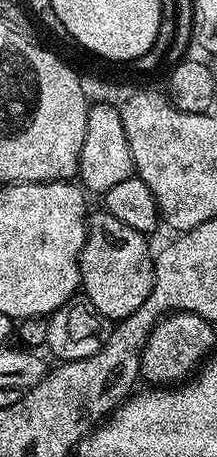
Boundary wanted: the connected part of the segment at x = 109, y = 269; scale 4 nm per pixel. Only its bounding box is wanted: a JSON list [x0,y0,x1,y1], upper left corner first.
[80,211,153,320]

